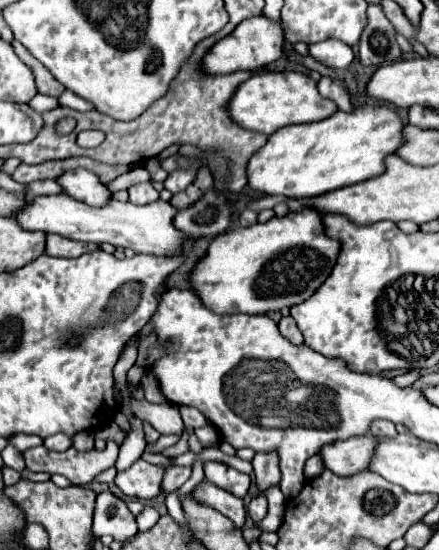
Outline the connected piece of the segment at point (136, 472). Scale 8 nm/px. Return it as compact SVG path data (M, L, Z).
M136 460L128 470L118 472L114 484L130 498L150 500L160 494L160 482L166 468L148 464L144 460Z

